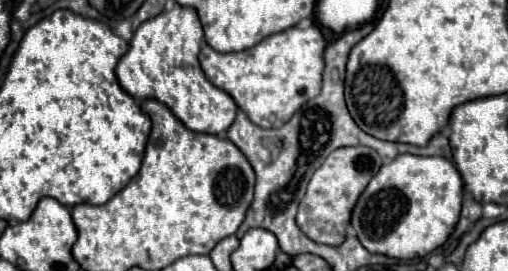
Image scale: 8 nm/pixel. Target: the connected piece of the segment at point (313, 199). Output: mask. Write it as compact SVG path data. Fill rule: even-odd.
M349 146L349 148L337 148L329 154L329 158L323 162L319 170L315 170L307 194L299 204L297 212L297 224L301 230L321 244L337 246L345 238L345 228L349 226L351 210L359 198L359 194L365 190L369 180L379 172L381 168L381 156L367 146Z

